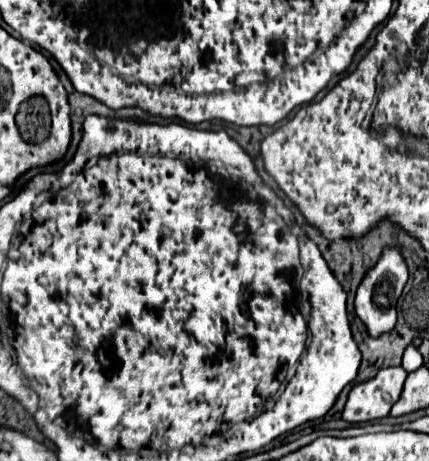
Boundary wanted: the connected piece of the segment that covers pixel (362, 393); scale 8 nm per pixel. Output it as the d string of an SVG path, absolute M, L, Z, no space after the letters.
M389 366L379 370L375 378L353 386L343 410L343 420L357 424L385 418L399 400L405 380L407 372L403 366Z

